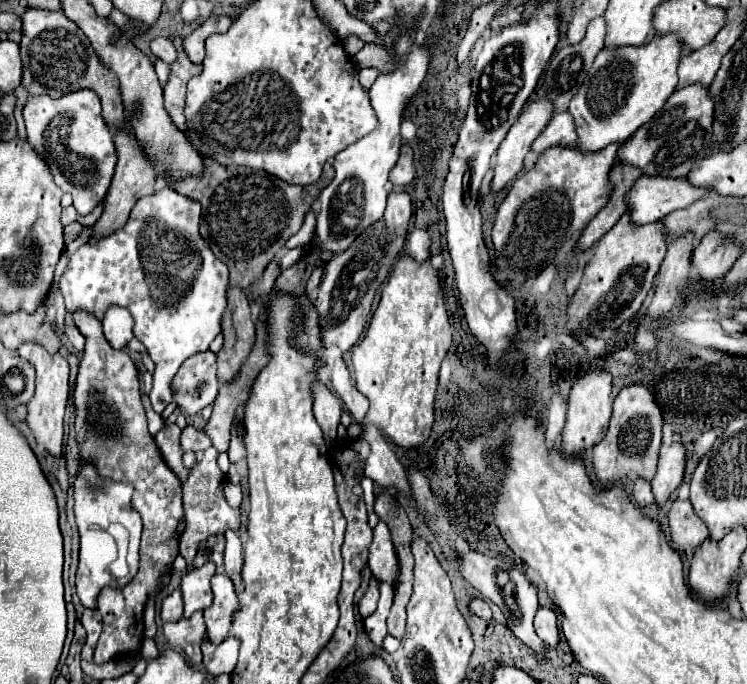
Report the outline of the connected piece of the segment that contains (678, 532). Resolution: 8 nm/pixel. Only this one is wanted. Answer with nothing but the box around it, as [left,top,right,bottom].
[668,500,708,552]

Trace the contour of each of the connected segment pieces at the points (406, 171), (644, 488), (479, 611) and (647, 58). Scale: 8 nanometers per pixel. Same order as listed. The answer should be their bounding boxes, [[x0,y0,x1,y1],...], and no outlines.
[[390,146,414,186],[632,480,654,508],[468,598,492,620],[568,36,682,152]]

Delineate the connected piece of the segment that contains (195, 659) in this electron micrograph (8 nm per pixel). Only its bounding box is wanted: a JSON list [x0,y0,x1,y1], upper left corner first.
[164,612,206,664]

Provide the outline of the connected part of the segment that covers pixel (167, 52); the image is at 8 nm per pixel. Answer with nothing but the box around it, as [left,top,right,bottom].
[150,38,176,64]

